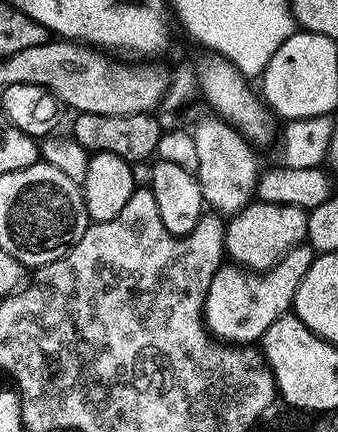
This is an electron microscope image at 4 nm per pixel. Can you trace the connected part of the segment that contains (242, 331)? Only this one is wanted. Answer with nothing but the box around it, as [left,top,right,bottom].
[202,243,315,347]

